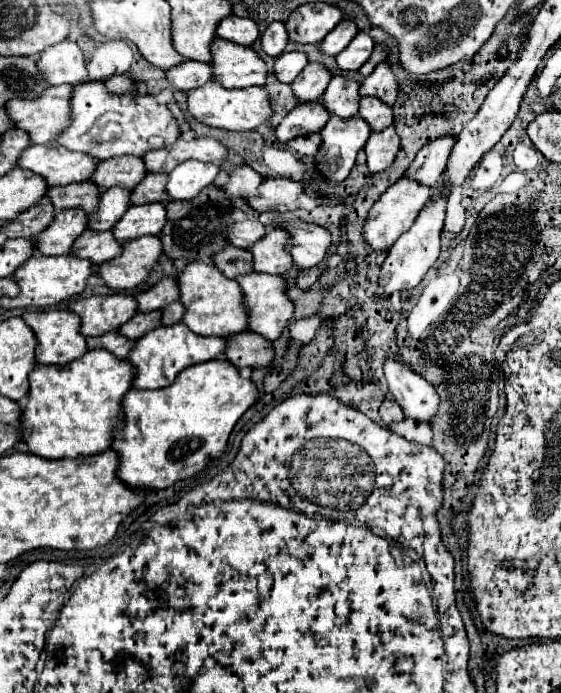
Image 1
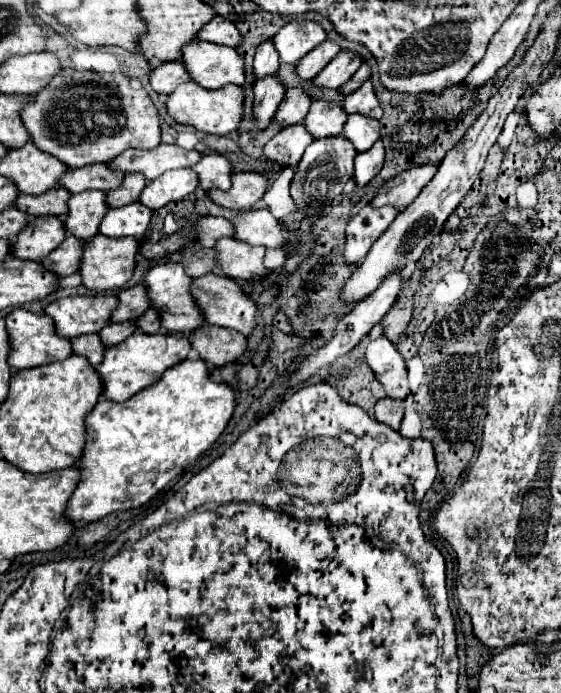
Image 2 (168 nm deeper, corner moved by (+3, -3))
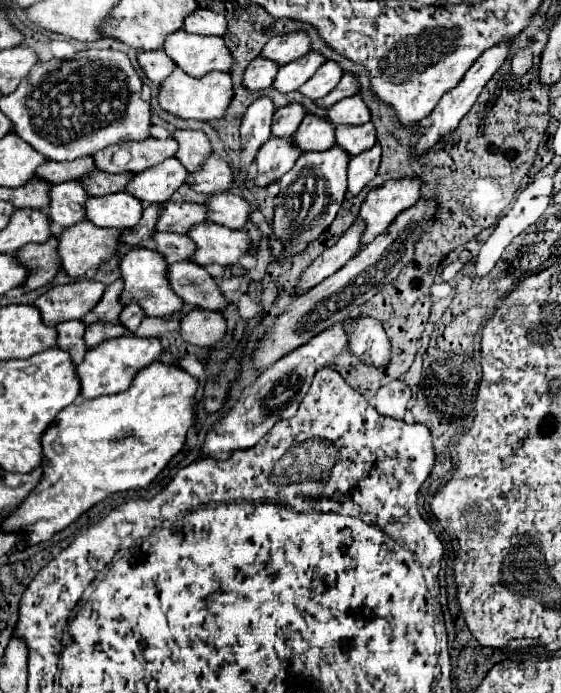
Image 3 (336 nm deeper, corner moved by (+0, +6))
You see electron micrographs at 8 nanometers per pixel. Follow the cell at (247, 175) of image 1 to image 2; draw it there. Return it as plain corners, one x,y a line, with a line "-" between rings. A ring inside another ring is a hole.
218,153
202,155
202,159
196,163
196,167
192,165
192,169
200,177
200,187
204,191
212,189
212,187
220,187
222,191
226,191
232,185
230,183
232,167
224,155
218,155

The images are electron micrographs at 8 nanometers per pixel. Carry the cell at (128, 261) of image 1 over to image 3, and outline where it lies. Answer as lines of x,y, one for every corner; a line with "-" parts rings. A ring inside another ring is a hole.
89,220
65,228
59,236
63,270
73,278
91,278
103,262
117,254
121,234
119,228
99,228

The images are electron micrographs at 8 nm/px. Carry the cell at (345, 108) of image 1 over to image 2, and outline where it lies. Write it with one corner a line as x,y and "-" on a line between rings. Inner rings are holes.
314,101
304,119
304,125
314,139
324,139
324,137
340,135
346,119
348,115
338,103

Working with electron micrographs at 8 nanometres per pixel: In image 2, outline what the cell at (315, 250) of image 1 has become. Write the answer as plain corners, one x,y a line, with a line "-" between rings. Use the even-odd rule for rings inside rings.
266,207
238,213
230,221
232,225
236,225
238,241
244,241
248,245
262,245
266,249
280,249
286,245
282,225
272,217

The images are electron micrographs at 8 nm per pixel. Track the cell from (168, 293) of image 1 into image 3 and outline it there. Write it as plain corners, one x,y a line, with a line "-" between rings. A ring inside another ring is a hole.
115,280
113,284
107,286
105,294
103,294
103,300
99,300
97,308
93,308
93,312
89,312
85,316
85,324
93,324
93,322
117,322
119,320
119,314
123,310
123,304
121,304
121,292
123,292
123,280

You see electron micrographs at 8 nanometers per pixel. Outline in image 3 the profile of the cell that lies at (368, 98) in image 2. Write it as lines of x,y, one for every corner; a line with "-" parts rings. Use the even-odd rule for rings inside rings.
353,94
333,104
327,112
327,118
333,124
365,124
371,120
371,110
361,94

